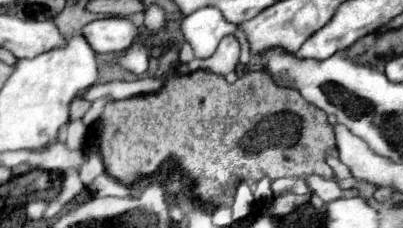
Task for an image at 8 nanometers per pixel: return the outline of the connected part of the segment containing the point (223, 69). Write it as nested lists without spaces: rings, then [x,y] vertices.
[[[226,36],[220,42],[218,50],[210,58],[206,58],[206,60],[192,60],[192,62],[188,62],[188,68],[190,70],[202,68],[202,70],[214,72],[216,76],[226,76],[226,74],[236,70],[238,60],[240,60],[240,44],[238,44],[236,36]]]

